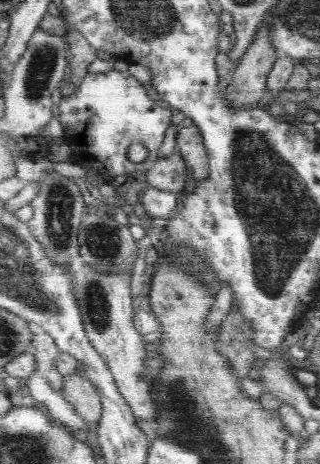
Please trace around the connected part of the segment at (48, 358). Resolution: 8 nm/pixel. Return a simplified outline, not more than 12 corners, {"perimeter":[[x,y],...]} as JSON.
{"perimeter":[[31,322],[30,345],[36,369],[61,393],[64,376],[55,367],[58,346],[41,325]]}

